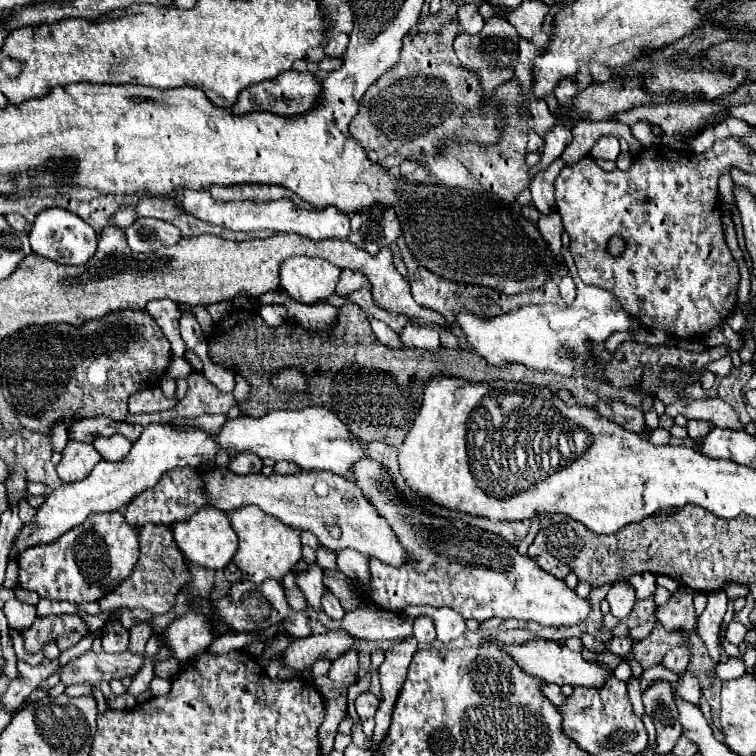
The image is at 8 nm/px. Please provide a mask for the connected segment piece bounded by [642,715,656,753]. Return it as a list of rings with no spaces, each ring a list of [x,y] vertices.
[[[643,715],[642,721],[648,733],[648,746],[643,750],[643,753],[645,753],[649,749],[656,748],[656,729],[652,722],[652,718],[650,718],[650,716]]]

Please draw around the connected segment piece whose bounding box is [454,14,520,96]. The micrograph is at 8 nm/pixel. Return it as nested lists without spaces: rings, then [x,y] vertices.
[[[494,14],[492,18],[486,20],[486,26],[482,32],[478,34],[458,34],[454,40],[454,52],[458,56],[458,60],[462,62],[462,66],[466,66],[472,72],[478,72],[480,76],[480,84],[484,88],[484,94],[490,96],[492,92],[496,92],[498,86],[502,86],[504,82],[508,82],[514,74],[512,74],[512,66],[518,58],[518,32],[514,30],[514,26],[504,20],[502,16]]]

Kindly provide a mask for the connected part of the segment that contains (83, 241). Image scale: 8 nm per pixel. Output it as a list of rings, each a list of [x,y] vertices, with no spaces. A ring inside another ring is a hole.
[[[48,208],[36,216],[36,222],[30,230],[30,246],[34,254],[50,258],[60,264],[84,264],[96,250],[96,232],[76,214],[64,208]]]

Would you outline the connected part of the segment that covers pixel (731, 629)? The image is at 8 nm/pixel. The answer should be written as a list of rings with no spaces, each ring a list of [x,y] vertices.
[[[733,620],[726,631],[725,639],[731,644],[740,644],[742,640],[744,640],[744,636],[746,636],[746,632],[748,632],[748,628],[744,626],[744,624],[740,624],[736,620]]]

